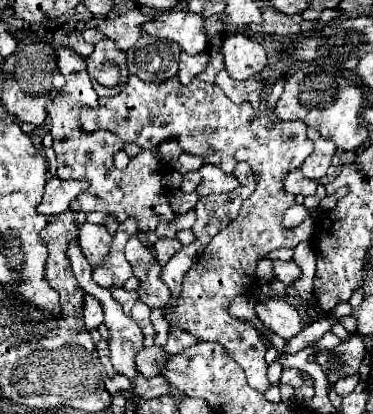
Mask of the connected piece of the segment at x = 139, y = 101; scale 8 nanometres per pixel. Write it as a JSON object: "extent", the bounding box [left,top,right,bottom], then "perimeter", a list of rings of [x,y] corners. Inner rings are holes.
{"extent":[80,76,314,392],"perimeter":[[[130,76],[120,94],[100,98],[98,108],[84,106],[80,110],[82,128],[88,132],[108,128],[116,132],[122,142],[134,142],[142,150],[152,150],[164,140],[176,140],[186,154],[200,156],[204,162],[214,164],[224,172],[234,172],[238,162],[246,162],[254,170],[258,178],[256,190],[244,200],[238,218],[210,240],[196,264],[186,272],[176,304],[166,306],[166,320],[172,328],[182,326],[184,330],[198,334],[198,340],[218,342],[230,350],[234,360],[244,368],[248,384],[260,392],[266,392],[270,386],[266,378],[268,364],[264,360],[266,348],[262,336],[244,318],[230,316],[228,308],[236,296],[248,294],[258,286],[258,260],[266,258],[276,248],[296,248],[298,242],[310,240],[314,234],[314,222],[310,218],[296,228],[282,226],[286,208],[296,202],[296,196],[284,190],[282,180],[290,170],[302,166],[314,146],[306,138],[304,122],[284,122],[274,110],[268,110],[270,88],[272,84],[264,82],[260,108],[256,112],[250,102],[234,104],[216,84],[206,84],[198,78],[194,78],[190,86],[182,86],[176,76],[160,84]],[[246,276],[250,280],[246,280]]]}

